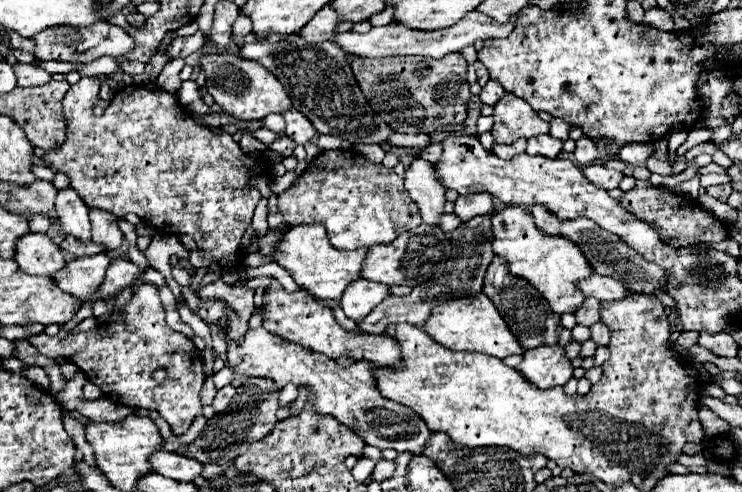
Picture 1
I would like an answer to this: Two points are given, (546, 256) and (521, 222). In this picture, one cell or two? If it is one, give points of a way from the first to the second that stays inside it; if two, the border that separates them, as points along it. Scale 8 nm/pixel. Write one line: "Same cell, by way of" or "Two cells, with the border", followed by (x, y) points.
Same cell, by way of (532, 234)

